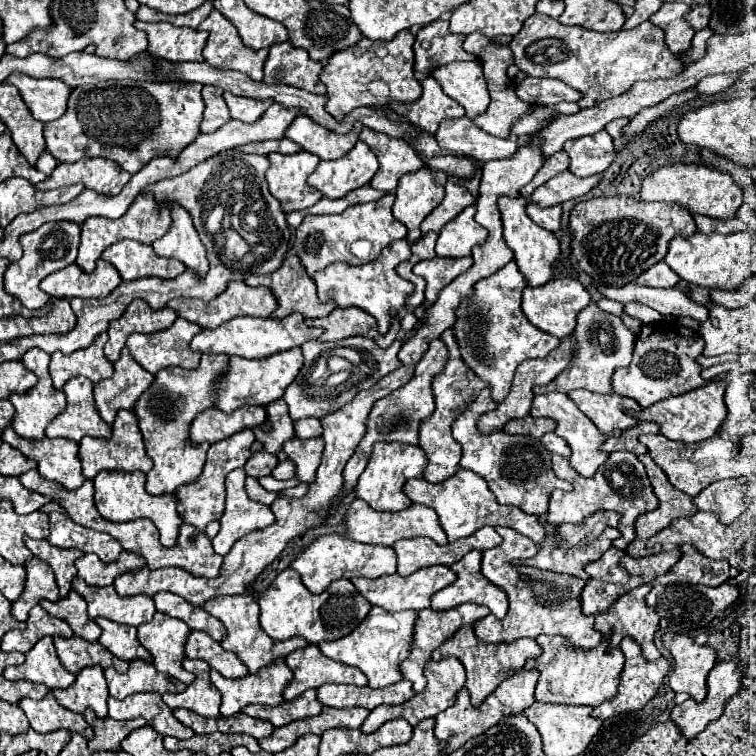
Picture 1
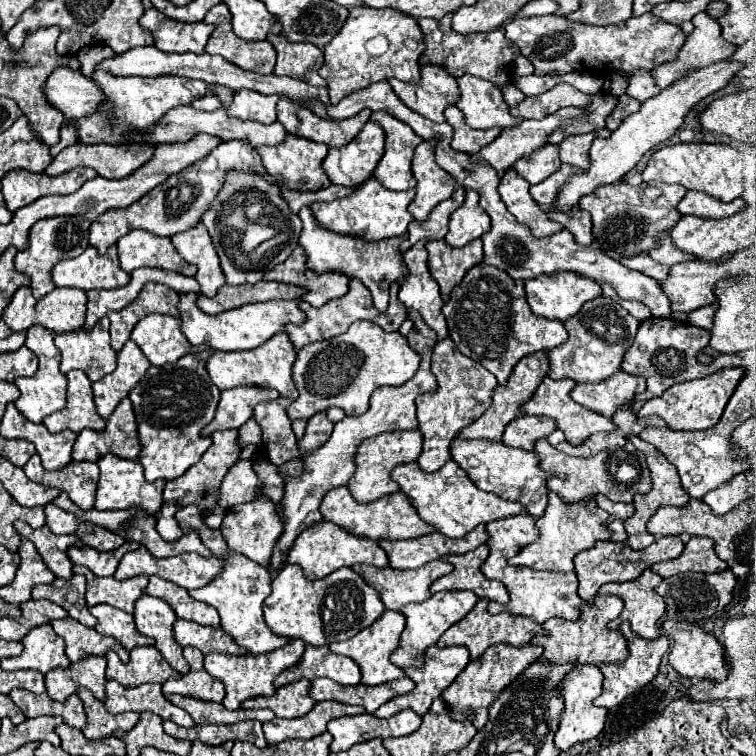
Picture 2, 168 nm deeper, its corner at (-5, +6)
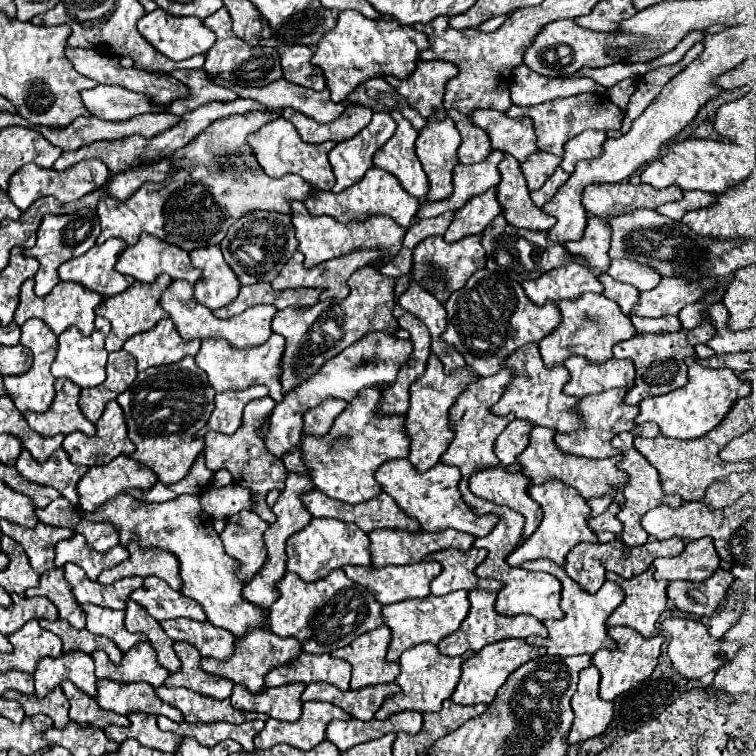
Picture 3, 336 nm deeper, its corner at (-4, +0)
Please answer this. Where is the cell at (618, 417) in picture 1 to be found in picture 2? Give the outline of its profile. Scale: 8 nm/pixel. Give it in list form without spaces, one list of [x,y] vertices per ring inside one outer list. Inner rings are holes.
[[[619,371],[615,373],[615,377],[599,381],[595,385],[575,385],[571,397],[583,407],[597,411],[605,417],[611,417],[619,405],[623,405],[625,401],[633,401],[635,393],[643,391],[645,391],[643,377]]]

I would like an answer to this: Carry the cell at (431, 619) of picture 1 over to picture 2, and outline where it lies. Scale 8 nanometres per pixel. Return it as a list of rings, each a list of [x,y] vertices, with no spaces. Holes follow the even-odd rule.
[[[453,589],[453,591],[441,591],[441,593],[435,593],[431,595],[427,601],[423,603],[415,603],[415,605],[405,605],[401,609],[403,617],[405,617],[405,629],[401,633],[401,639],[399,639],[399,647],[395,649],[395,653],[391,653],[391,661],[397,665],[397,667],[409,667],[409,665],[419,665],[423,659],[423,649],[435,645],[439,641],[439,637],[451,627],[455,625],[457,621],[461,621],[473,607],[475,603],[479,601],[479,597],[471,591],[459,591],[459,589]]]

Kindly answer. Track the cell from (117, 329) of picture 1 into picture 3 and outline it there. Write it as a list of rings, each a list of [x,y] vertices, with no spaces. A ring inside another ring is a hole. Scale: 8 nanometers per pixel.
[[[160,275],[154,283],[134,283],[132,287],[128,287],[126,291],[118,293],[118,295],[112,295],[106,299],[106,303],[102,307],[96,309],[96,315],[102,315],[106,317],[110,323],[112,323],[112,329],[106,337],[106,351],[112,353],[112,351],[120,351],[122,345],[126,343],[126,339],[130,339],[132,335],[136,333],[142,333],[142,331],[148,331],[152,329],[160,319],[168,317],[166,311],[160,307],[160,297],[162,293],[170,287],[172,279],[168,275]]]

